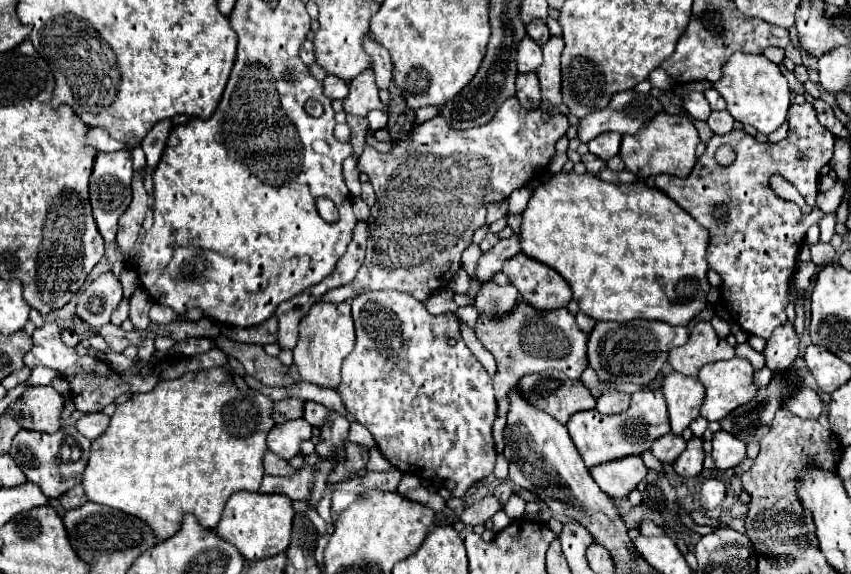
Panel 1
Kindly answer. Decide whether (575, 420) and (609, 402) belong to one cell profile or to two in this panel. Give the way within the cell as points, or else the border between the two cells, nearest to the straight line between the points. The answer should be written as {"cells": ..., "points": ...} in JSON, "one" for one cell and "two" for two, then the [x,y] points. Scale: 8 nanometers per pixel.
{"cells":"two","points":[[596,409],[601,414],[607,416],[622,414],[623,412],[626,412],[629,409],[630,395]]}

